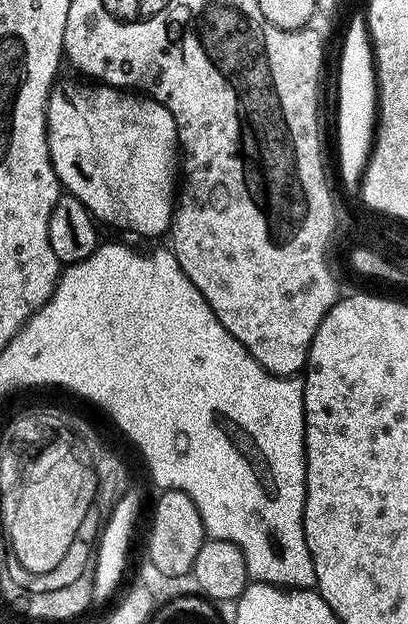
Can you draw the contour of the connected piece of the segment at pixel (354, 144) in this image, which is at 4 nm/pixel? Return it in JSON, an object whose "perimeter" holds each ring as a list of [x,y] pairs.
{"perimeter":[[[353,17],[345,29],[345,42],[341,45],[341,66],[337,69],[337,165],[341,168],[341,181],[345,185],[360,186],[365,166],[375,140],[375,126],[379,121],[379,98],[377,95],[377,70],[373,59],[373,41],[369,37],[366,18]]]}

